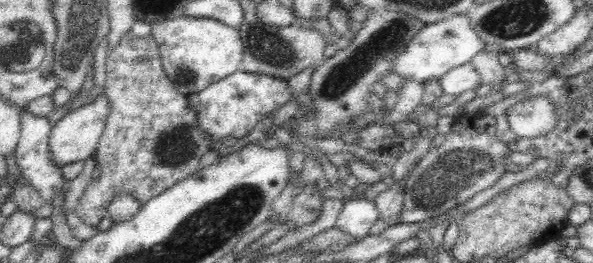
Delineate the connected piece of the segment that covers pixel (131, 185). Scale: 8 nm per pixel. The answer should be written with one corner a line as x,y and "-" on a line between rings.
128,29
124,35
120,35
120,41
116,41
116,45
109,47
105,69
104,90
111,112
94,153
100,166
100,177
91,179
75,209
80,220
92,226
97,226
100,220
109,216
109,207
114,197
129,195
144,204
195,173
201,167
200,160
214,148
212,135
200,128
196,111
189,107
187,94
180,93
166,75
153,34
140,37

